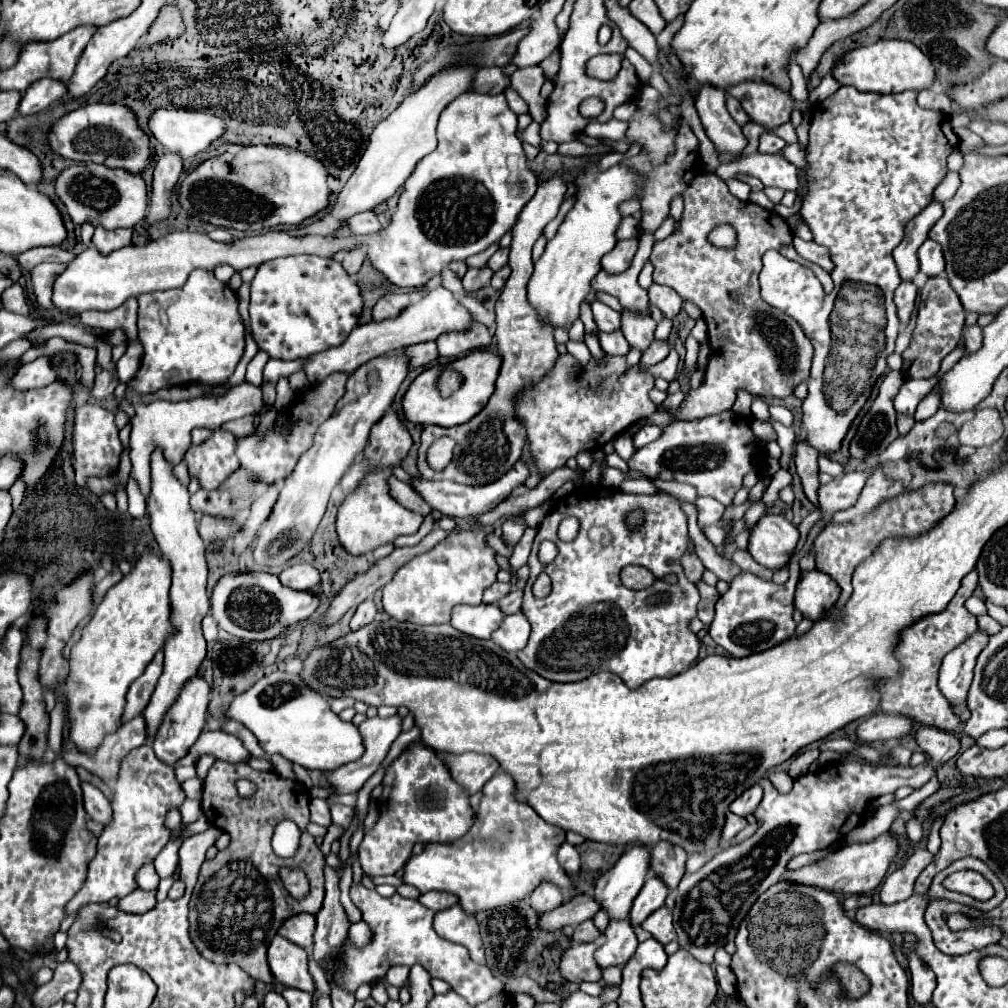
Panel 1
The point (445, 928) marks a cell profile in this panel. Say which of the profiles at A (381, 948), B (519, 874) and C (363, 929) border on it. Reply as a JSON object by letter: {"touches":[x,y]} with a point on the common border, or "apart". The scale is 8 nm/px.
{"A":{"touches":[455,943]},"B":{"touches":[465,910]},"C":"apart"}

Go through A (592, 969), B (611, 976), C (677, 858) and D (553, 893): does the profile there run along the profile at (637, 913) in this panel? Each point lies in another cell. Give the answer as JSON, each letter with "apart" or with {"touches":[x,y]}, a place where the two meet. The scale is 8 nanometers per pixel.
{"A":"apart","B":"apart","C":{"touches":[662,880]},"D":"apart"}

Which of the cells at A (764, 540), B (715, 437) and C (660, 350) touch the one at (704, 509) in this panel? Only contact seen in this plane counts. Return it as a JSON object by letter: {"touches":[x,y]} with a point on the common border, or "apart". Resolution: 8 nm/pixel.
{"A":"apart","B":{"touches":[714,498]},"C":"apart"}

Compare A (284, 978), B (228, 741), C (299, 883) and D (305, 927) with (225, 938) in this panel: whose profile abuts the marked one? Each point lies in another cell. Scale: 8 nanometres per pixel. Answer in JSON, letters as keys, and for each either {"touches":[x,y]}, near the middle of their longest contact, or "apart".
{"A":{"touches":[266,958]},"B":{"touches":[230,762]},"C":{"touches":[285,886]},"D":{"touches":[294,915]}}

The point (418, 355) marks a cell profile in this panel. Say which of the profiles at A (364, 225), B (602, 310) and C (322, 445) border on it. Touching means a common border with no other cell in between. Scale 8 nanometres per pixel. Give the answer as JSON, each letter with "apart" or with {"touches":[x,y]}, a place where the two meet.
{"A":"apart","B":"apart","C":{"touches":[408,358]}}

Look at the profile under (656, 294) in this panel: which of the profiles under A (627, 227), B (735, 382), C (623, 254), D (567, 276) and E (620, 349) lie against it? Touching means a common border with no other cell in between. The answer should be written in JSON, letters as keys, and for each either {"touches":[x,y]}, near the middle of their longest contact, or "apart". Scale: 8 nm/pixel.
{"A":"apart","B":{"touches":[671,289]},"C":"apart","D":"apart","E":"apart"}

